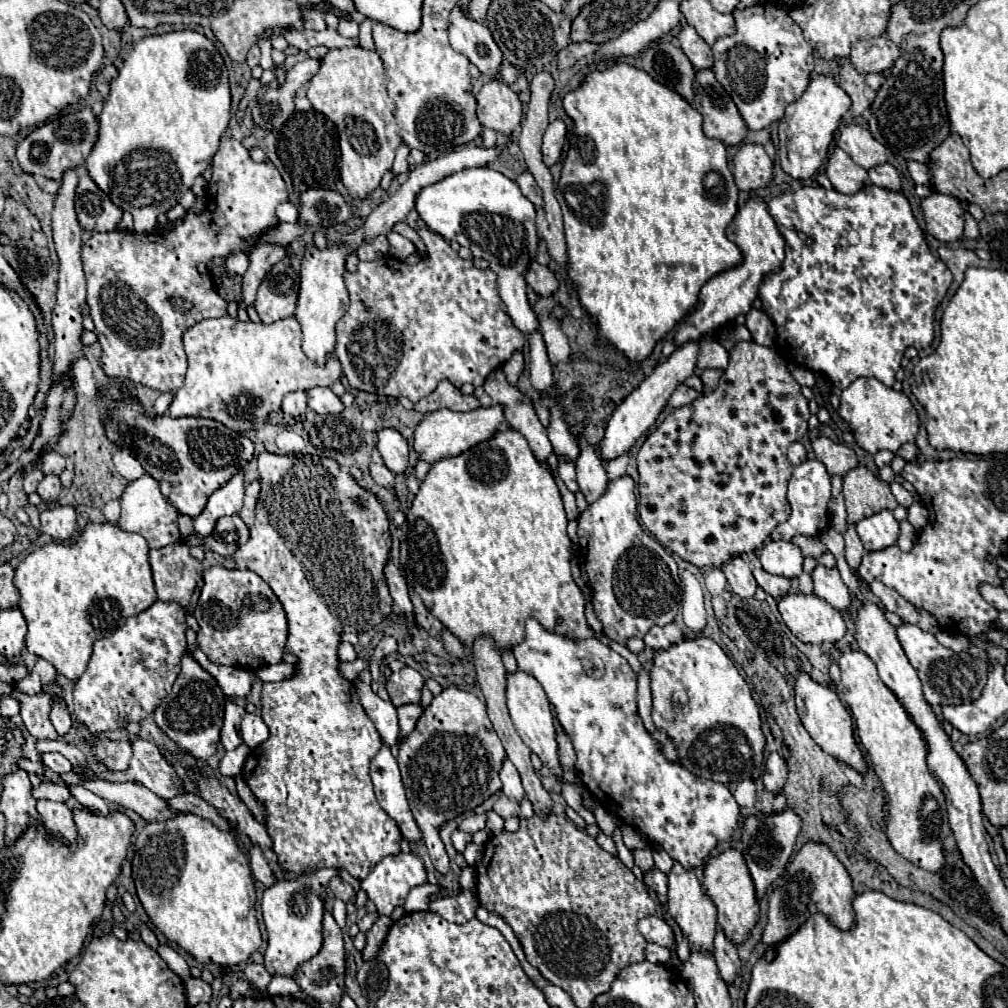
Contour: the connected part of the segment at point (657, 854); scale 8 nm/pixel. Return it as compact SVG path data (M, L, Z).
M653 849L653 857L655 857L655 865L663 871L669 873L673 867L673 859L665 853L665 849Z

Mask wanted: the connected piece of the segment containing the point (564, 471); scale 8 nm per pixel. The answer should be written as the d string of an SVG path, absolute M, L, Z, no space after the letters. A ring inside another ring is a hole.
M559 457L557 463L559 463L559 477L575 493L579 489L577 481L575 481L575 465L569 461L569 457Z

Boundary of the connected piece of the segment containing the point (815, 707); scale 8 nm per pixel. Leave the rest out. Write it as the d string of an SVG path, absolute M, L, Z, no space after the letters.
M799 673L797 683L795 683L795 701L797 701L797 713L801 717L801 723L807 729L807 733L813 737L813 741L833 759L843 761L845 765L849 765L857 773L865 775L867 773L867 761L865 761L865 755L855 741L853 719L851 719L847 707L837 697L837 693L829 687L815 683L807 673Z

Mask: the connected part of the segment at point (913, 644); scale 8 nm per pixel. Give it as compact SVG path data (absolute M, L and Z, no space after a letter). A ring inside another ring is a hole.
M901 625L897 627L897 637L901 641L901 647L907 653L909 663L915 667L921 683L923 683L923 691L925 691L925 699L931 705L961 705L961 703L969 703L975 701L977 697L981 697L983 689L985 689L985 681L989 677L989 667L983 659L979 659L977 655L971 655L967 651L951 651L943 645L937 643L935 635L921 631L917 625Z

